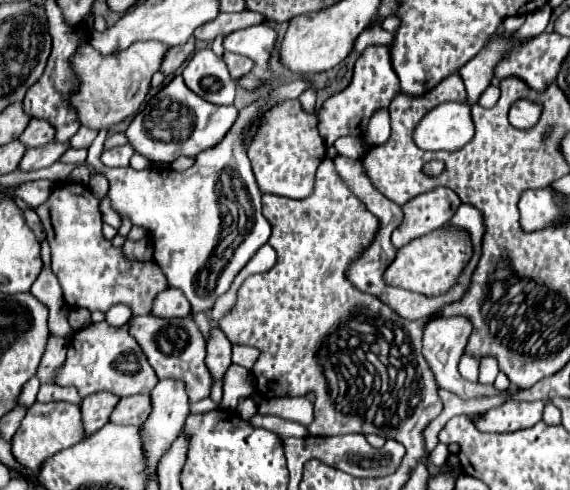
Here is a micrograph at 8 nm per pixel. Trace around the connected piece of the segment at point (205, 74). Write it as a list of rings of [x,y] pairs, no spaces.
[[[211,48],[193,54],[183,70],[183,80],[189,90],[211,104],[229,106],[235,100],[235,82],[231,80],[225,62],[215,56]]]

